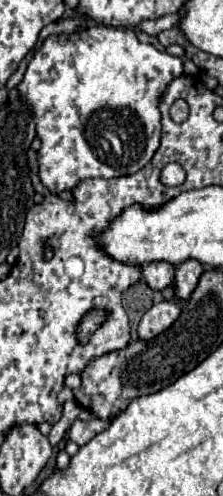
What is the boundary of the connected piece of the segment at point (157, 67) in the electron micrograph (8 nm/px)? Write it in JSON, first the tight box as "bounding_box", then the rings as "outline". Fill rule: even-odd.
{"bounding_box":[18,26,182,192],"outline":[[[94,26],[88,28],[84,32],[78,34],[58,34],[58,36],[50,36],[44,40],[44,44],[36,50],[36,54],[32,56],[32,60],[28,62],[28,70],[22,78],[22,82],[18,84],[20,94],[30,100],[32,108],[34,108],[34,120],[36,120],[36,132],[40,132],[40,150],[38,150],[38,170],[40,170],[40,180],[42,184],[50,190],[50,192],[62,192],[62,190],[72,190],[80,180],[86,178],[116,178],[116,176],[126,176],[126,174],[134,174],[140,168],[144,168],[154,152],[160,146],[160,110],[158,110],[158,96],[164,92],[166,84],[182,74],[182,58],[178,56],[170,56],[166,52],[156,50],[152,44],[142,44],[134,30],[126,30],[126,28],[108,28],[108,26]]]}

